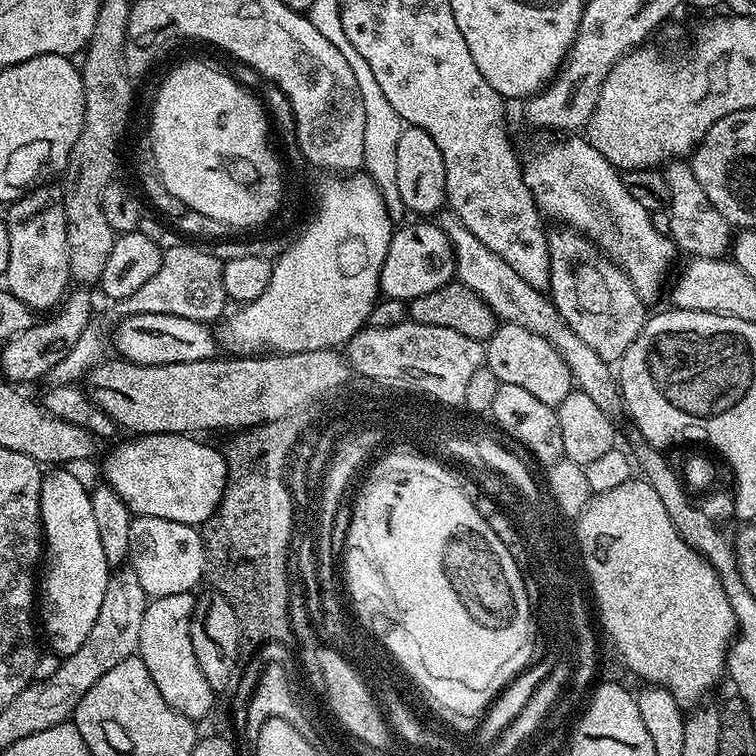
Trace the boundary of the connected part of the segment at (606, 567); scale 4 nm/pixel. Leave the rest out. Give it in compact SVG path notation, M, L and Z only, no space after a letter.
M633 478L622 482L614 490L606 490L593 495L588 508L581 514L580 519L584 522L581 527L581 535L584 540L584 552L587 552L588 564L591 565L592 576L595 576L596 590L599 592L601 605L599 606L599 627L604 627L606 635L612 639L616 647L615 655L624 661L624 664L633 677L641 676L644 682L657 688L670 690L674 698L681 706L696 706L700 700L716 683L720 676L725 675L728 663L728 648L732 644L732 637L736 635L736 619L734 612L730 610L730 602L726 599L726 592L722 590L722 584L711 564L707 564L674 530L674 522L670 522L670 514L666 514L666 506L662 506L662 498L658 498L654 486L650 486L643 478Z

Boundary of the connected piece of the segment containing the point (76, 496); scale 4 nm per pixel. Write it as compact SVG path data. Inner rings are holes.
M65 470L49 472L52 473L44 476L40 491L42 575L38 580L38 620L42 625L43 639L44 636L48 639L47 647L63 658L74 654L74 650L78 650L78 646L86 642L86 634L94 630L94 622L98 622L98 610L102 607L102 598L108 589L110 569L106 554L102 551L102 536L98 534L94 510L90 506L91 491Z

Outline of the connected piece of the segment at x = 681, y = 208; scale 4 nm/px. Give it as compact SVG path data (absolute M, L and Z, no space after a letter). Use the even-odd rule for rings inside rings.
M687 159L673 160L663 169L666 182L670 182L670 202L666 209L670 218L668 236L681 253L689 252L689 257L720 258L730 248L730 225L706 198L706 190L694 178L694 170Z

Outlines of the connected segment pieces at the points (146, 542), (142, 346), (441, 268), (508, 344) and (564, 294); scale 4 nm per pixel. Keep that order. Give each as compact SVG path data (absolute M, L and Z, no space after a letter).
M153 516L135 517L131 526L128 560L138 576L138 582L151 599L193 591L194 586L204 576L204 544L199 529L191 524L172 522L169 519Z
M134 314L119 321L116 333L111 333L110 344L116 347L117 357L132 364L162 366L163 364L185 364L199 360L211 360L217 355L218 336L211 332L207 323L178 318L178 314Z
M404 222L393 231L390 238L390 250L386 250L386 260L382 262L380 275L380 296L389 300L410 301L430 294L442 286L453 283L456 275L456 259L452 253L452 244L448 236L437 223Z
M501 323L496 333L486 342L486 366L492 371L494 378L498 378L502 384L522 386L529 394L534 394L534 398L553 406L560 404L562 398L566 398L566 394L574 391L570 366L566 364L554 345L551 345L546 338L534 334L534 330L526 330L526 326Z
M567 226L549 231L548 254L550 256L550 282L547 291L558 314L570 330L578 334L607 362L619 362L630 350L634 338L644 329L645 301L634 290L630 278L612 263L587 236Z

